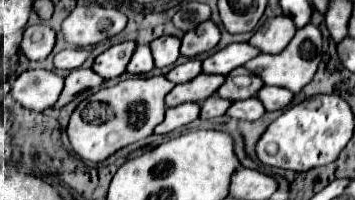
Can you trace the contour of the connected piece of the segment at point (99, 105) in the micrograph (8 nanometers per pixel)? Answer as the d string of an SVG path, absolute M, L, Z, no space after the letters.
M132 77L90 95L90 101L80 103L70 117L68 137L74 151L84 161L98 163L114 155L118 149L150 137L166 113L164 97L172 89L174 83L166 77Z

